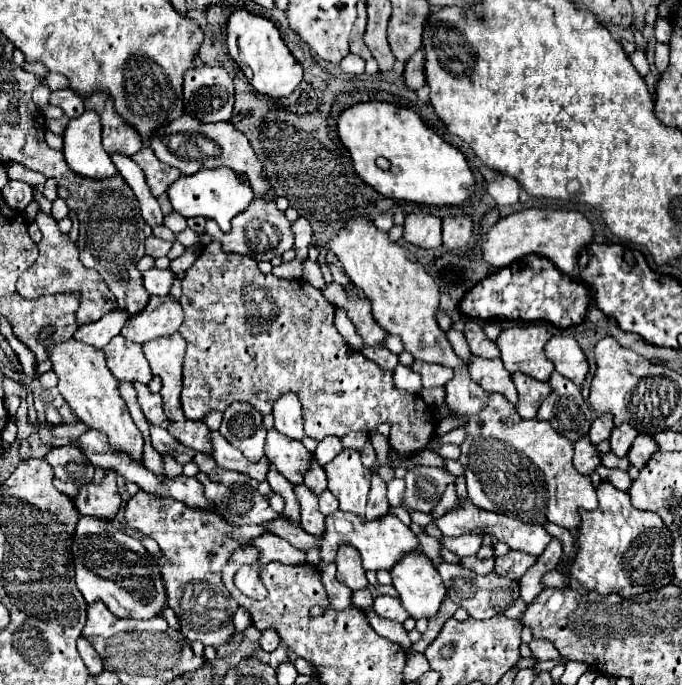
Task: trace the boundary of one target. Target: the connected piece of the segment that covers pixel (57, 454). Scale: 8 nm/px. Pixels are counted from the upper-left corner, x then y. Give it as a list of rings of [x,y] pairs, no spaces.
[[[75,445],[51,449],[45,461],[55,469],[55,477],[61,481],[73,481],[77,485],[93,481],[95,467],[87,461],[87,457],[83,457],[83,453]]]

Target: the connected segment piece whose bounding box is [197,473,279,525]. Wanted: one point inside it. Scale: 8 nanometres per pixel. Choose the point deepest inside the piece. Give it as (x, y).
(243, 505)

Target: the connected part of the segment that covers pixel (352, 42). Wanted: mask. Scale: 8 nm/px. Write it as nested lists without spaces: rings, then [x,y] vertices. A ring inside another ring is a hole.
[[[359,1],[357,3],[357,21],[353,25],[353,31],[351,31],[351,39],[349,39],[349,47],[351,47],[351,53],[359,55],[361,59],[369,61],[371,59],[371,51],[367,49],[367,45],[363,43],[363,33],[365,33],[365,25],[367,25],[367,11],[365,11],[365,5]]]

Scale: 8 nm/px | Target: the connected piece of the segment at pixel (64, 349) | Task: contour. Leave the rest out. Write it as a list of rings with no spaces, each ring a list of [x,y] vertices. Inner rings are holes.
[[[75,339],[63,341],[61,345],[53,345],[49,349],[49,359],[53,363],[53,371],[59,377],[59,393],[71,407],[71,411],[77,415],[81,423],[85,423],[89,429],[97,429],[107,435],[107,443],[111,451],[125,453],[133,461],[143,463],[143,435],[133,423],[125,401],[119,395],[119,381],[113,377],[113,373],[107,369],[105,357],[101,349],[95,349],[91,345],[79,343]]]

